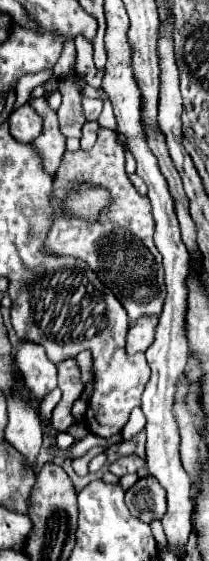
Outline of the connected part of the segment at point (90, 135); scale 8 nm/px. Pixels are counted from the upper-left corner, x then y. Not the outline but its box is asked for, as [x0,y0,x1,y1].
[81,121,99,151]

